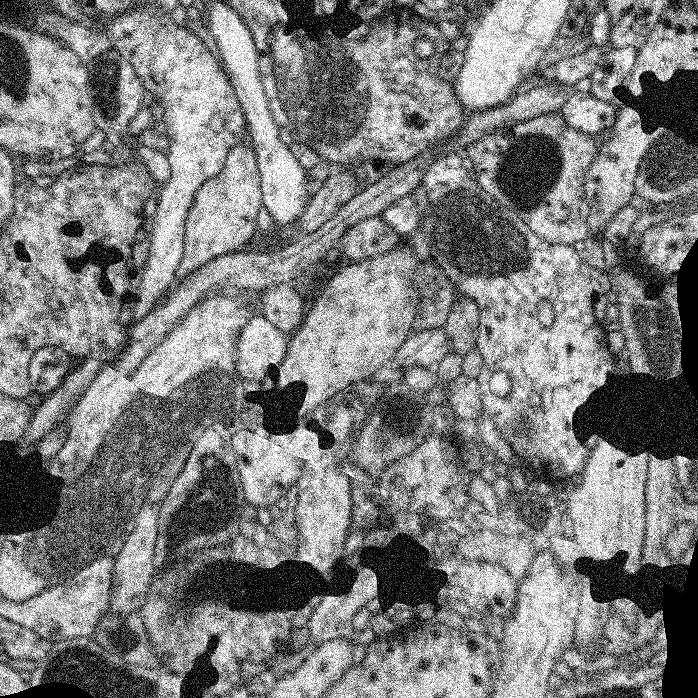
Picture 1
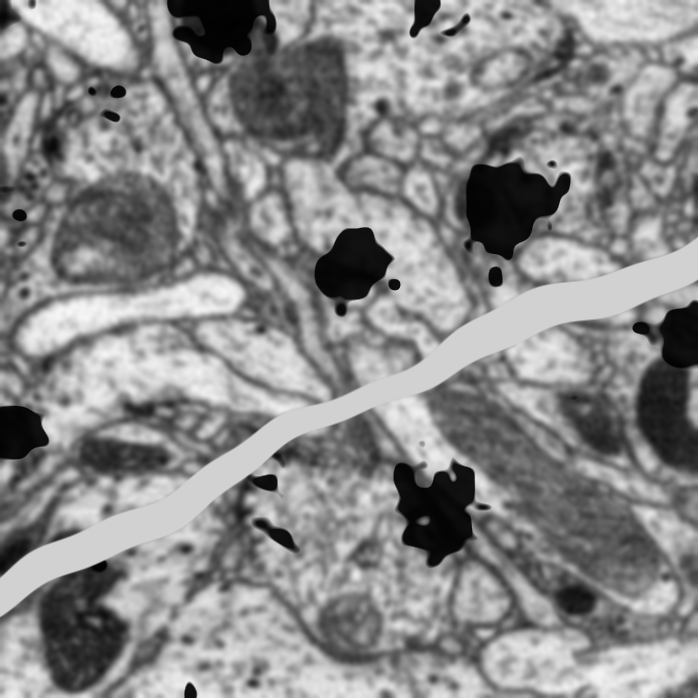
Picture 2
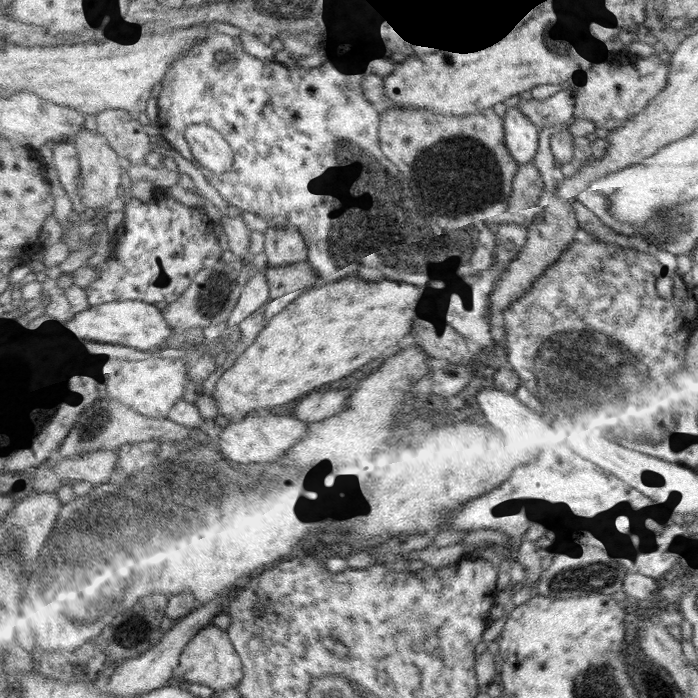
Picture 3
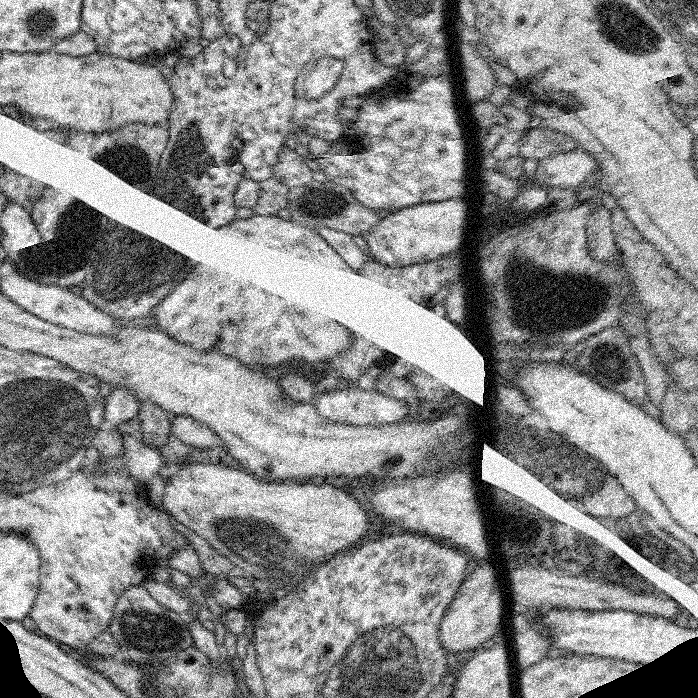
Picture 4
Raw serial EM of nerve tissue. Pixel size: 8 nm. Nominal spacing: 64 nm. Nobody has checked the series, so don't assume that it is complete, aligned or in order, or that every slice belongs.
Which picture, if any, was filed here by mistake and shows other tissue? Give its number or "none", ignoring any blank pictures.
none

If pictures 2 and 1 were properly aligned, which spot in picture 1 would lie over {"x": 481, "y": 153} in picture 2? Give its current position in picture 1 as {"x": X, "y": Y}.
{"x": 444, "y": 417}

